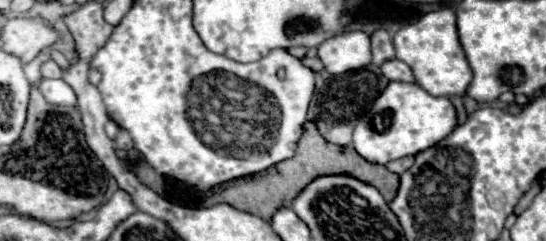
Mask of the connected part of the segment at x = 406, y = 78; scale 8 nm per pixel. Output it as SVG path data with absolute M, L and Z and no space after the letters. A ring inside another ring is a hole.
M388 60L388 62L384 62L382 64L382 74L388 80L394 80L394 82L412 82L412 84L416 82L410 66L404 64L402 60Z

